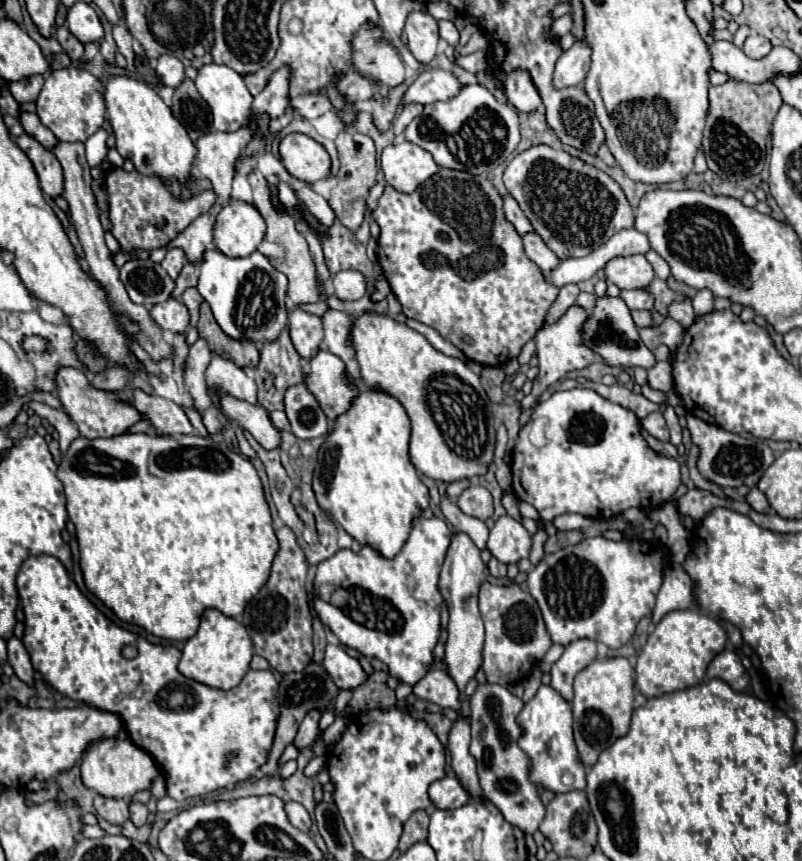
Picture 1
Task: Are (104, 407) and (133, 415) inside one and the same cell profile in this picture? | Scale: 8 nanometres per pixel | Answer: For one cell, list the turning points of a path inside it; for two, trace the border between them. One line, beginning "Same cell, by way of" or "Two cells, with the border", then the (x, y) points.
Same cell, by way of (119, 409)

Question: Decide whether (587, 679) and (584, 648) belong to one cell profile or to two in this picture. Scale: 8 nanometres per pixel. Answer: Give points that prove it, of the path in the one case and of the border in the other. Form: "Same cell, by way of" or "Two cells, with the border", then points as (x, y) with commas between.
Two cells, with the border (570, 702), (572, 702), (574, 697), (573, 685), (575, 677), (590, 662), (599, 657)

